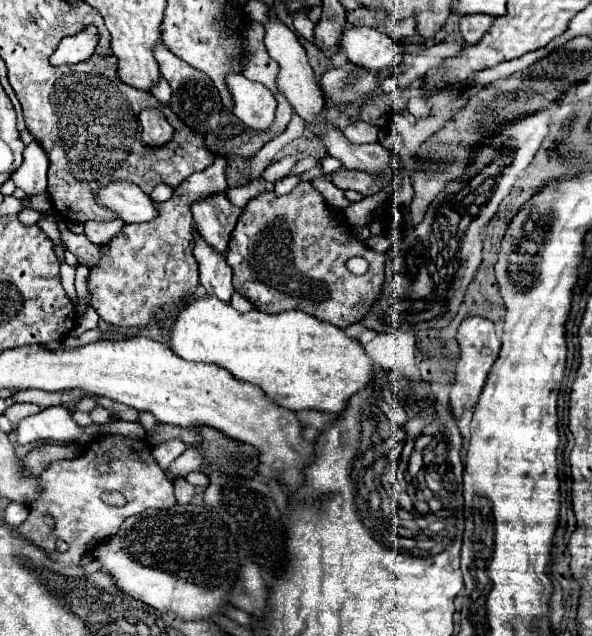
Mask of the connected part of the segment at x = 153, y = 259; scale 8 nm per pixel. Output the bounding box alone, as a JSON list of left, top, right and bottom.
[88,156,228,328]

